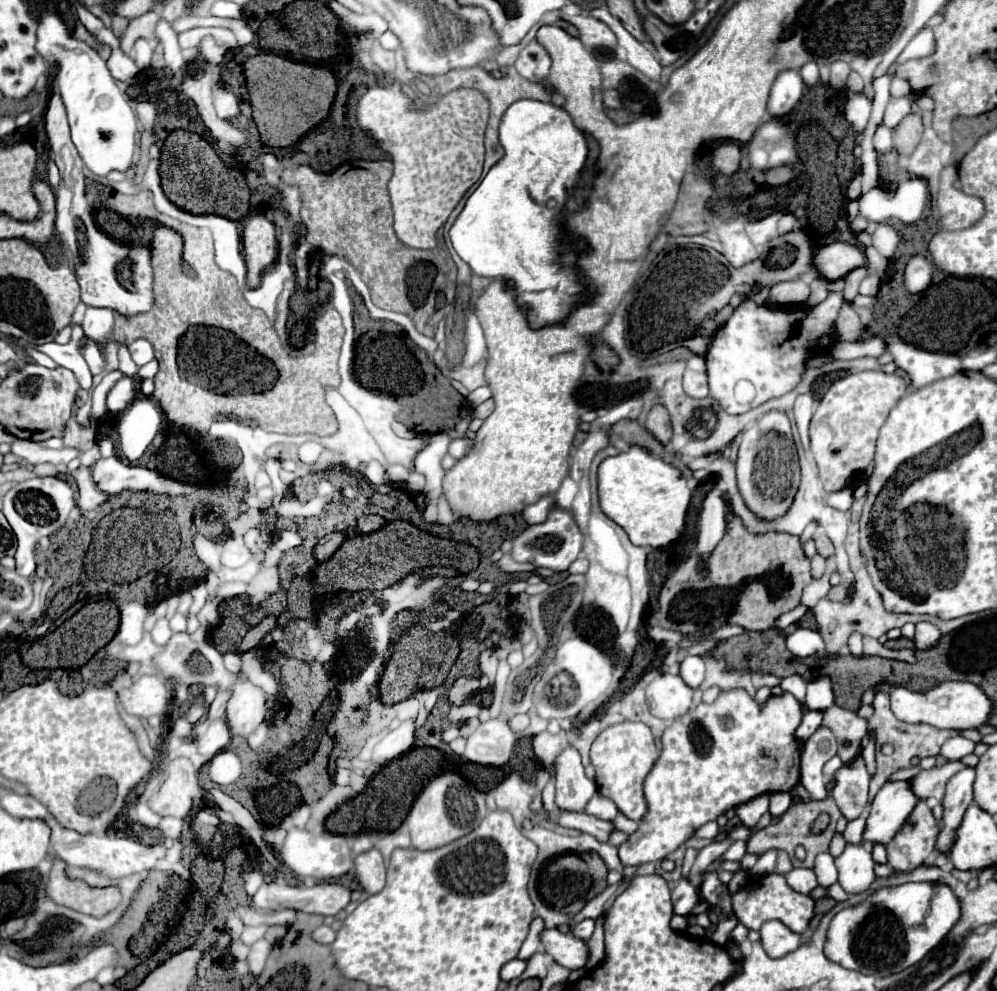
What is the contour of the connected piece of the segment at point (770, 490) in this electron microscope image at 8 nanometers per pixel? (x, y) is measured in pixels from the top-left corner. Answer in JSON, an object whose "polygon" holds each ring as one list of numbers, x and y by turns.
{"polygon":[[783,411,765,413,751,429,741,435,737,453,737,487,751,513,761,521,773,521,785,515,799,487,799,461,791,435,791,423]]}

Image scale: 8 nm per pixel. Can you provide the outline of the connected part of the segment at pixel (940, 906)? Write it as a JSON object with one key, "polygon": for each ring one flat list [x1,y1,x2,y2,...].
{"polygon":[[903,883,881,887,859,905,841,909,827,927,825,955,865,975,893,975,921,961,937,947,949,929,957,923,959,899,945,883]]}

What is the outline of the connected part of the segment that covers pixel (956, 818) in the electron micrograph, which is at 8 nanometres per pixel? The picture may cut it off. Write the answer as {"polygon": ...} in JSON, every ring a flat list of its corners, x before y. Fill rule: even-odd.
{"polygon":[[965,767,949,779,947,793,943,799,943,831,939,833,937,849,945,849,949,853,949,845,953,845,953,829,957,829,965,809,973,803,973,781,973,767]]}

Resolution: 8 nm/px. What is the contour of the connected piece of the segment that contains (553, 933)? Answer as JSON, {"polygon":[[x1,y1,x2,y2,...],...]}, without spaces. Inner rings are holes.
{"polygon":[[543,929,541,945,543,945,545,953,549,953,559,965,563,965,567,969,585,967,587,957,589,957,587,943,577,941,577,937,565,935,559,929]]}

